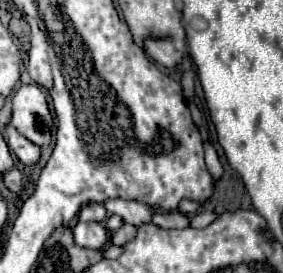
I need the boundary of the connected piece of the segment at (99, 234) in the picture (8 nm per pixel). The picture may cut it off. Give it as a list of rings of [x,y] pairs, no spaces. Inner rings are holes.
[[[78,221],[72,229],[74,241],[86,249],[102,249],[108,243],[108,231],[102,223],[82,223]]]

